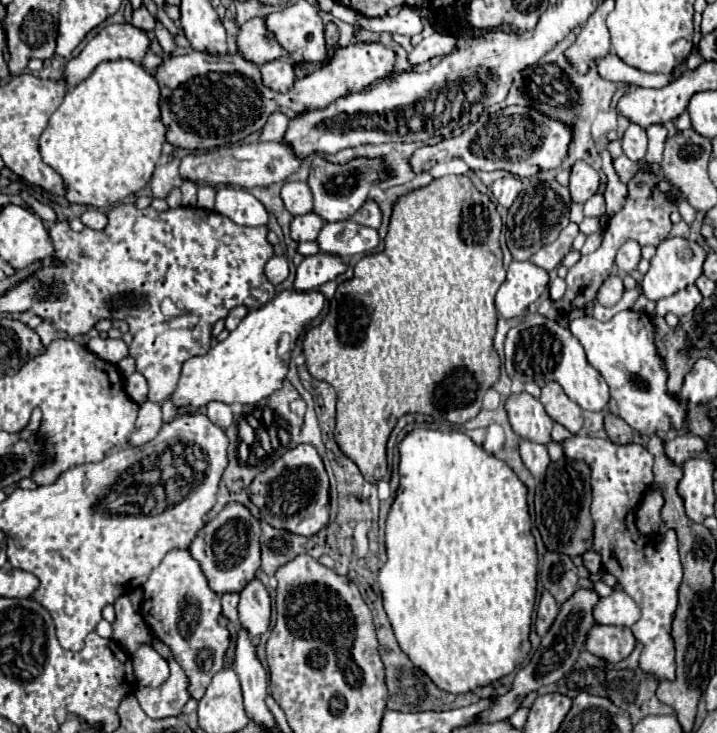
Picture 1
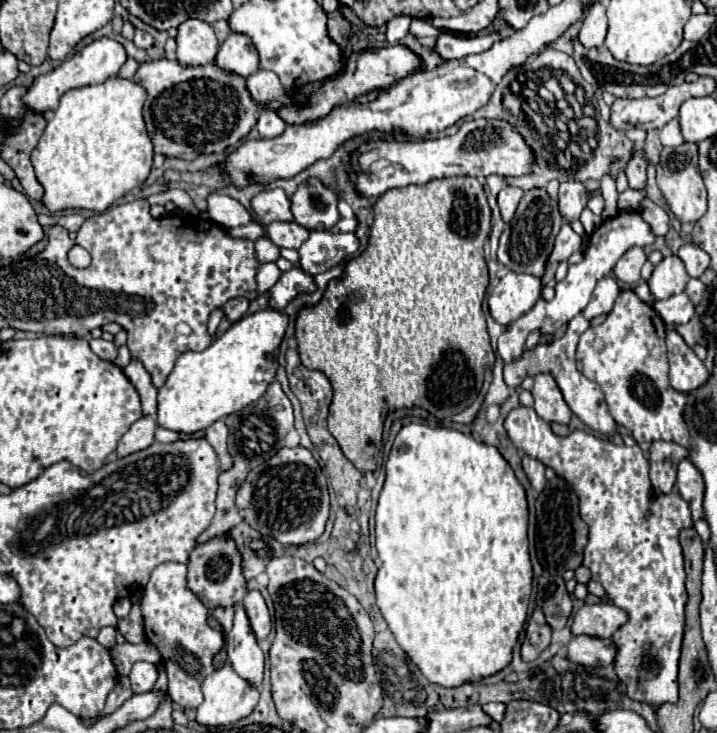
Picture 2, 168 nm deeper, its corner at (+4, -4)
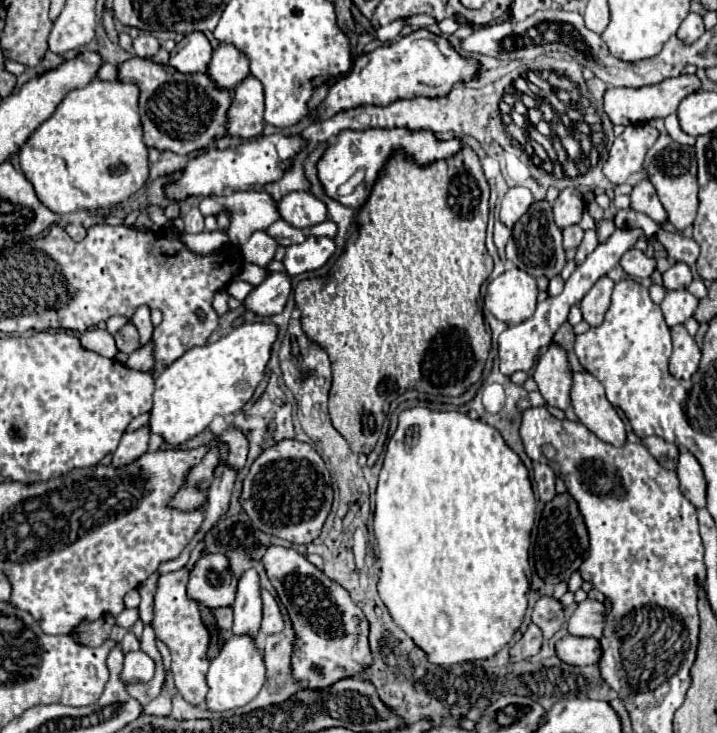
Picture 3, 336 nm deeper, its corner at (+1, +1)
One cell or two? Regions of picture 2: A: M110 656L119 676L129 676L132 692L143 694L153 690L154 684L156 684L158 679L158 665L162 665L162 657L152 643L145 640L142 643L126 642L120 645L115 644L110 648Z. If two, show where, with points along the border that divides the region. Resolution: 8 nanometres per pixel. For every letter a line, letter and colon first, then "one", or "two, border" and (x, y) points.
A: two, border (157, 665), (145, 660), (138, 660), (129, 670), (129, 675)

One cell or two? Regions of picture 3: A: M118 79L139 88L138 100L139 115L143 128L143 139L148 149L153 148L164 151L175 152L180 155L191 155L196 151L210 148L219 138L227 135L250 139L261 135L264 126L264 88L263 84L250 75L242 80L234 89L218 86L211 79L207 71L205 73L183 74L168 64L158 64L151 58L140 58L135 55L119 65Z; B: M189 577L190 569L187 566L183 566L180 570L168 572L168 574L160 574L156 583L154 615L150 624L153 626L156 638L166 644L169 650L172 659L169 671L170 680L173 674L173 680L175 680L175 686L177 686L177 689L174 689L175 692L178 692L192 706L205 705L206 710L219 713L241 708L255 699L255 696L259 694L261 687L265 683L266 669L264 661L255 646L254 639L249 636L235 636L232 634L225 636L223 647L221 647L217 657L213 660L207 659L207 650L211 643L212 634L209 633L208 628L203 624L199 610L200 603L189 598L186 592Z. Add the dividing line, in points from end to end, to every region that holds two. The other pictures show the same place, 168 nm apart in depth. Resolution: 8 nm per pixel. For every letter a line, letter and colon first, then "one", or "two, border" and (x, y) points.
A: two, border (234, 89), (234, 98), (227, 113), (228, 134)
B: two, border (210, 660), (205, 675), (207, 686), (203, 700), (205, 704)

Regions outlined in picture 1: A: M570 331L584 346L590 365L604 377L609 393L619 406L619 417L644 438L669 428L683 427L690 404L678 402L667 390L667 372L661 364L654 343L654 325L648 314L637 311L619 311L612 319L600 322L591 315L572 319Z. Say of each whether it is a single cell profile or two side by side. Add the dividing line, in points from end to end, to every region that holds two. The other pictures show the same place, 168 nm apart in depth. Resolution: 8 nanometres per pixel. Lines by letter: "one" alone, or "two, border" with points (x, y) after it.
A: one

